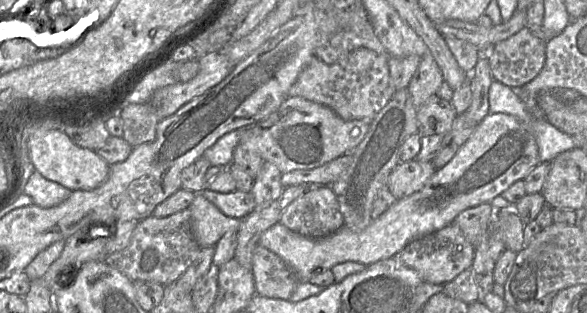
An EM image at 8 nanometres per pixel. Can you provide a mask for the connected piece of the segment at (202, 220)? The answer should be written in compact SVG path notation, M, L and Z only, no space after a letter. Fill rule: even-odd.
M197 193L188 208L192 230L197 243L202 247L215 244L229 231L237 232L241 220L224 215L202 193Z

